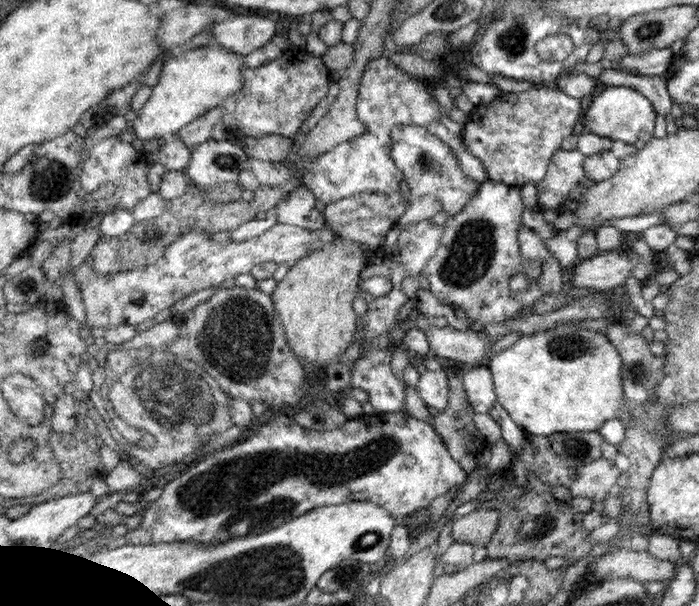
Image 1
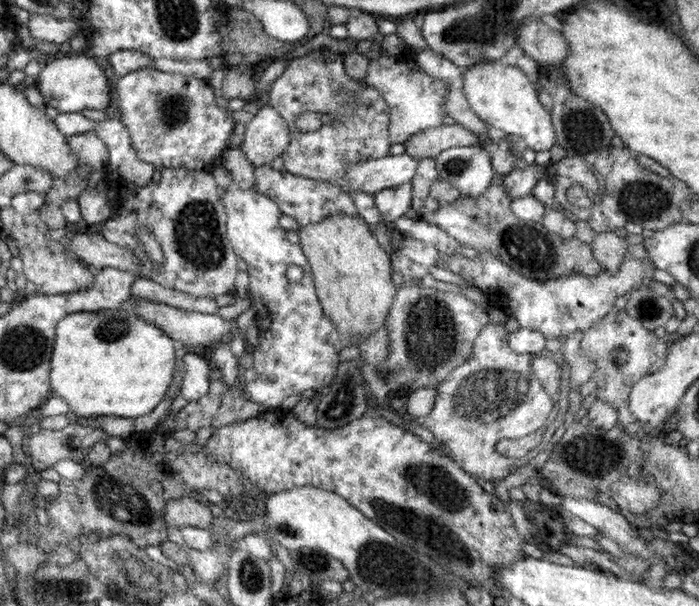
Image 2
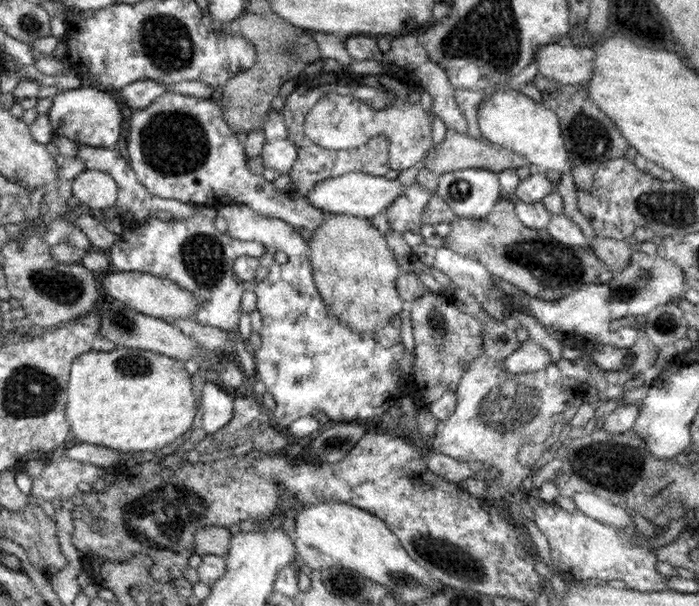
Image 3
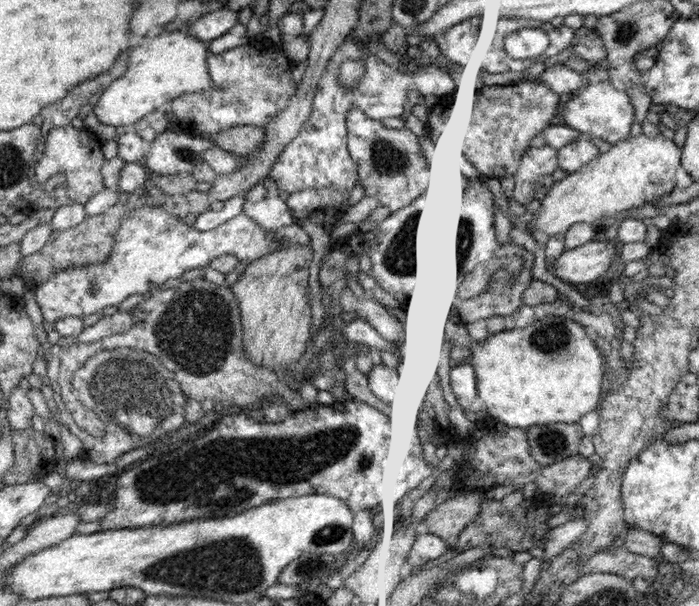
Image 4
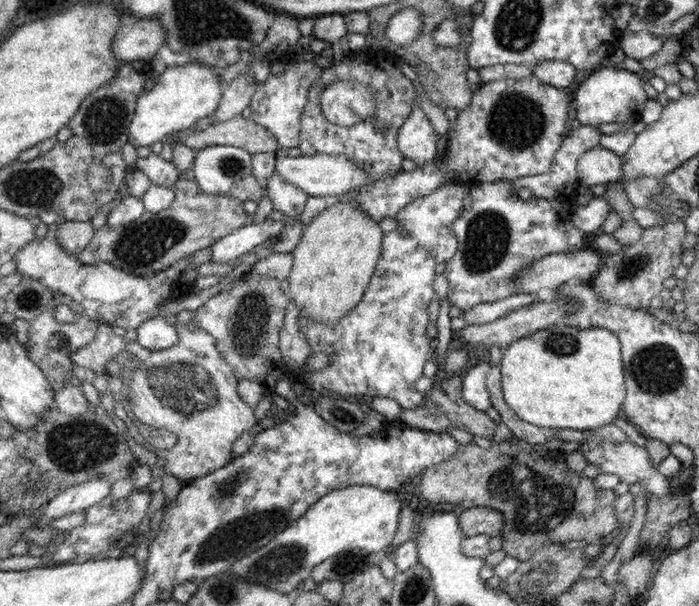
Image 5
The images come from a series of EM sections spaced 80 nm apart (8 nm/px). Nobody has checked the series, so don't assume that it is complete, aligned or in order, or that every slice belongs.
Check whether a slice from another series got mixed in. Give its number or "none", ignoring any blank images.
none

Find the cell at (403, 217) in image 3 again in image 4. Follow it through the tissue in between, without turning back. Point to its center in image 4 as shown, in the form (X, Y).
(262, 205)

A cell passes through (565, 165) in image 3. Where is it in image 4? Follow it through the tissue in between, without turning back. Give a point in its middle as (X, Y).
(159, 69)

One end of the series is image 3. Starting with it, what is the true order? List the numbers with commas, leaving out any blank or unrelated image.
3, 5, 2, 1, 4

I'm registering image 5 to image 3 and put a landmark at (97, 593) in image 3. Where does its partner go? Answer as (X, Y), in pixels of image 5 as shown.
(592, 573)

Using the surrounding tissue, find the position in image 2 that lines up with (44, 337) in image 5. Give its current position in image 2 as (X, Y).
(634, 348)

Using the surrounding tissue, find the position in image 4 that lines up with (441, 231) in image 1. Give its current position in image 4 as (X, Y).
(391, 220)

